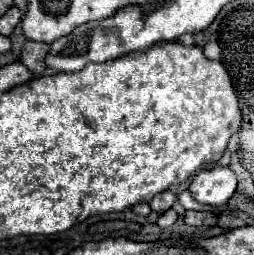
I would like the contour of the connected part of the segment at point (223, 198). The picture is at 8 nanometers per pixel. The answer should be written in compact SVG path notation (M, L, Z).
M212 167L212 169L204 169L200 171L188 191L192 193L192 197L198 203L204 205L214 205L214 207L222 207L228 203L228 199L234 195L236 191L236 175L230 167Z

